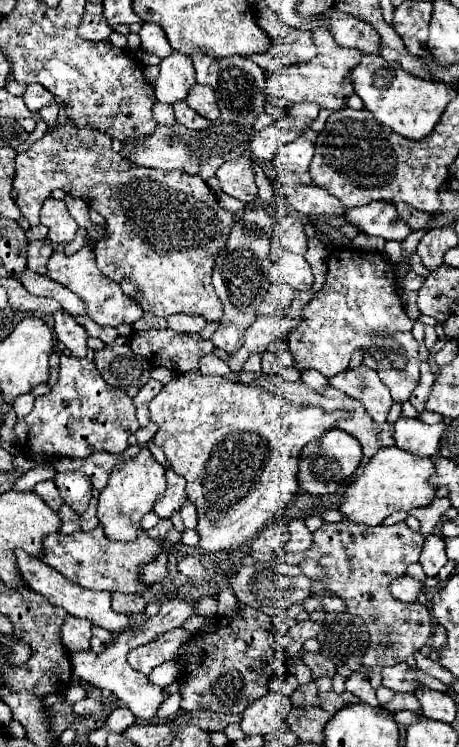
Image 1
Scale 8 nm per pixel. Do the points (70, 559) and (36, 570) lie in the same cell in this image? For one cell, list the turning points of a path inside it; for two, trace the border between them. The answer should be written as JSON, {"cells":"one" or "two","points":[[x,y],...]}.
{"cells":"two","points":[[41,558],[49,566],[61,572],[63,576],[76,582],[83,588],[112,593]]}

